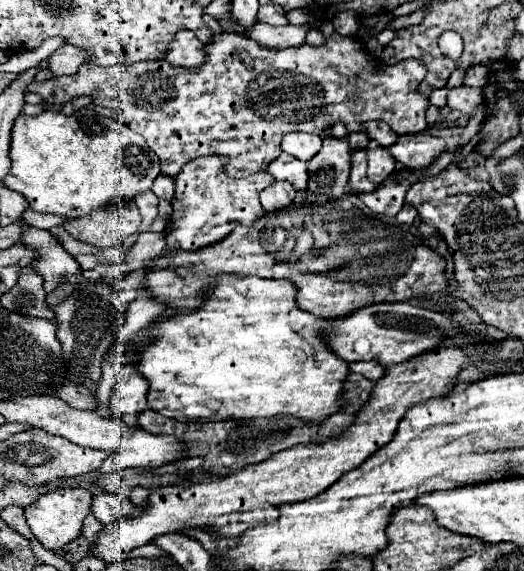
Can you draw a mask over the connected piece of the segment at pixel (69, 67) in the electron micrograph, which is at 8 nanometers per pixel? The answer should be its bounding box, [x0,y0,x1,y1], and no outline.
[49,44,89,76]

